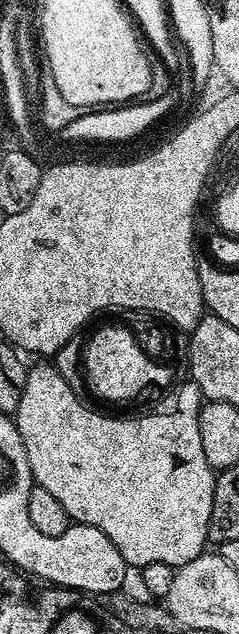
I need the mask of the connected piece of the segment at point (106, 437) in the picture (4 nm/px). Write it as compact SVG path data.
M38 361L26 372L24 393L16 412L20 441L28 453L28 465L37 486L48 489L70 514L75 524L95 527L120 549L120 557L131 567L143 568L163 563L175 569L203 554L208 540L208 521L212 517L212 489L215 470L204 457L200 442L198 414L204 402L200 385L192 381L178 391L174 411L163 415L138 415L135 419L117 419L89 411L78 400L79 392L64 381L57 366Z

